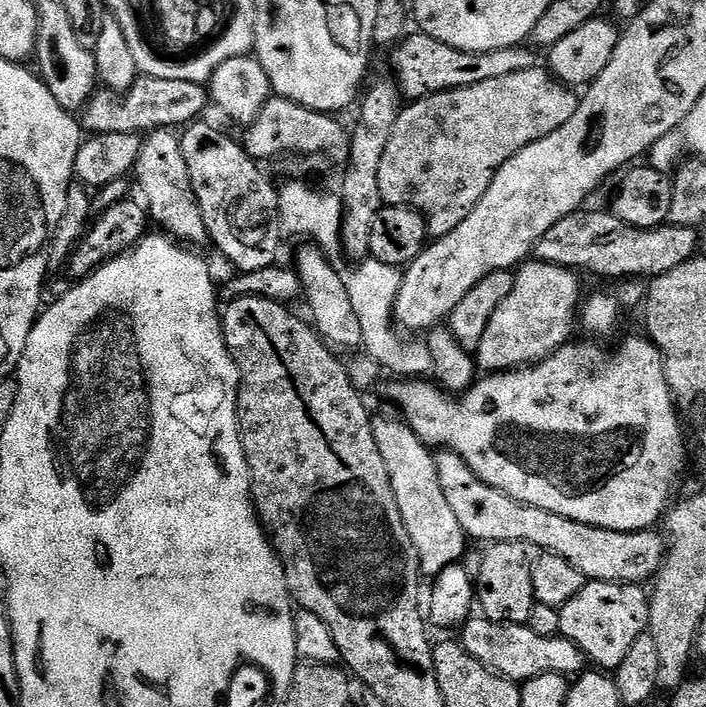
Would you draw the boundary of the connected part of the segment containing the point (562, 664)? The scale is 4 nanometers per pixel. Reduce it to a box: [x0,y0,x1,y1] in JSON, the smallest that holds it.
[462,618,586,682]

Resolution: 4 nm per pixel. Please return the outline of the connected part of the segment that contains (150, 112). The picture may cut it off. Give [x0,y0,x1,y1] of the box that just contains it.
[82,74,210,136]

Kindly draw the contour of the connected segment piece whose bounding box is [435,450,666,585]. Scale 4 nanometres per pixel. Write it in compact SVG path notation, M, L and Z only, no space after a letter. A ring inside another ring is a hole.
M440 450L435 457L442 494L446 494L446 502L450 502L450 510L454 510L458 526L462 526L469 541L484 540L485 545L502 542L532 544L541 553L553 552L558 554L558 558L566 558L566 562L570 562L570 566L574 566L574 570L578 570L585 581L605 580L615 584L643 585L655 577L664 561L666 540L659 531L619 532L595 528L562 518L562 514L550 514L550 510L538 510L538 506L519 504L514 498L502 494L502 490L486 486L486 482L478 479L458 454Z

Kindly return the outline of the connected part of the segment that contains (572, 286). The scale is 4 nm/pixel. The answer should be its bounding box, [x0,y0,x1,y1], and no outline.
[474,258,582,373]

